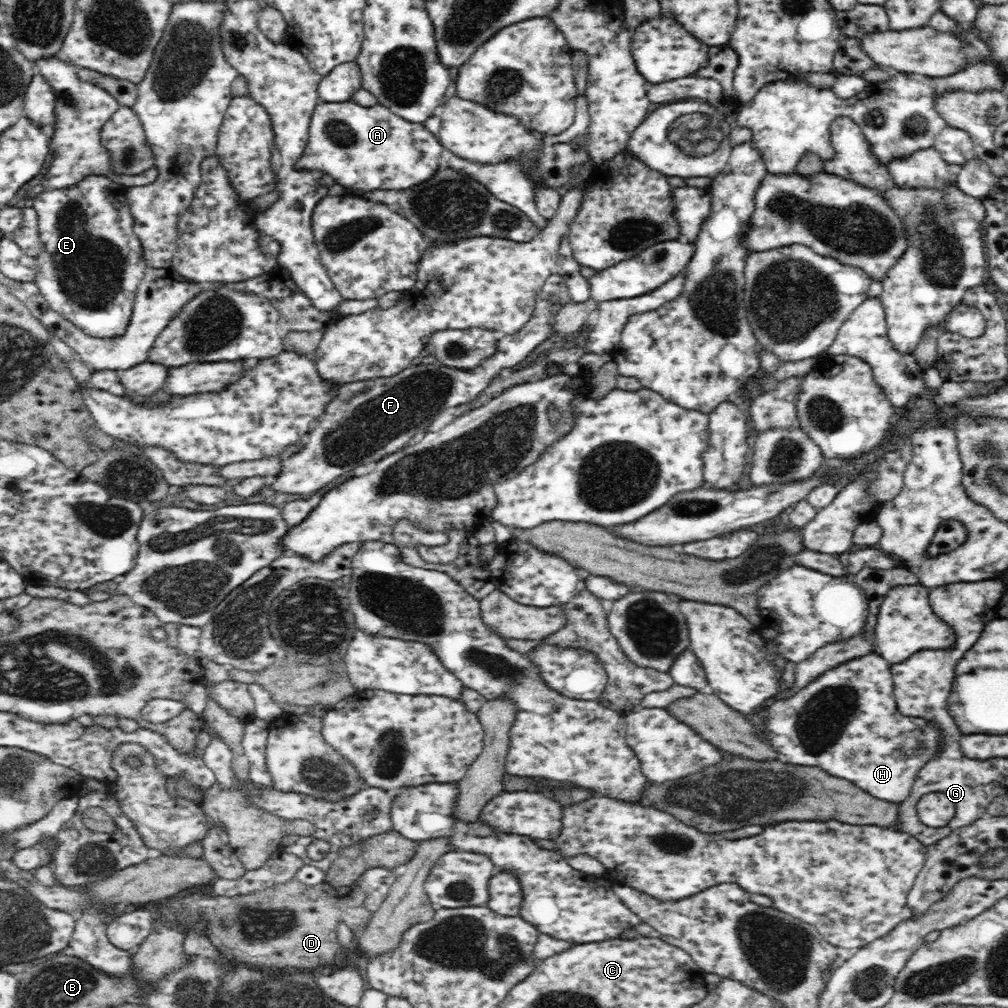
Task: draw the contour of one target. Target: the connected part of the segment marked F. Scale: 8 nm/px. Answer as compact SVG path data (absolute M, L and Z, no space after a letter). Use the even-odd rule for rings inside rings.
M537 300L527 325L516 334L498 338L497 352L472 370L450 368L437 362L420 363L411 364L406 370L388 378L337 384L337 395L306 434L304 446L297 453L283 458L281 473L273 481L274 490L284 494L321 493L340 474L362 464L372 467L387 455L403 449L442 410L475 400L501 370L520 364L542 342L555 334L553 322L559 310L558 304L550 306L548 310L544 300ZM364 386L368 386L368 391L358 393Z

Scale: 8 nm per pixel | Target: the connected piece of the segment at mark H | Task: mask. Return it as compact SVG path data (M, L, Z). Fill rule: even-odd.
M868 653L866 656L860 658L850 659L848 662L835 666L832 670L827 670L821 677L815 678L810 686L802 688L798 694L794 694L788 699L777 699L770 706L767 706L763 711L766 712L763 718L763 730L761 736L770 741L772 748L778 753L777 759L779 761L790 763L798 766L818 767L825 770L832 776L843 778L844 780L854 783L858 788L866 791L868 794L879 798L886 802L898 803L906 800L910 794L910 788L916 780L917 772L928 763L932 758L936 744L938 744L938 729L934 727L934 723L926 722L922 718L906 718L897 707L896 698L893 694L893 678L890 672L891 664L882 658L878 653Z

